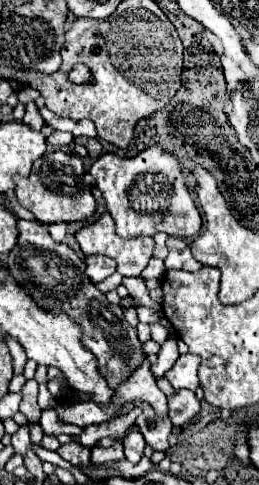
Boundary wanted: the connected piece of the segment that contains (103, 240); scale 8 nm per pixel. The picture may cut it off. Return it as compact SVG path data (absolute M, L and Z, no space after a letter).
M108 212L102 214L96 222L80 228L74 236L86 256L104 254L114 258L122 276L140 276L152 258L154 240L150 236L120 238Z

